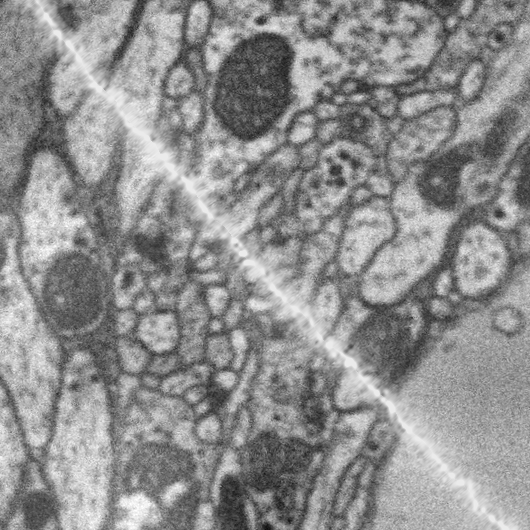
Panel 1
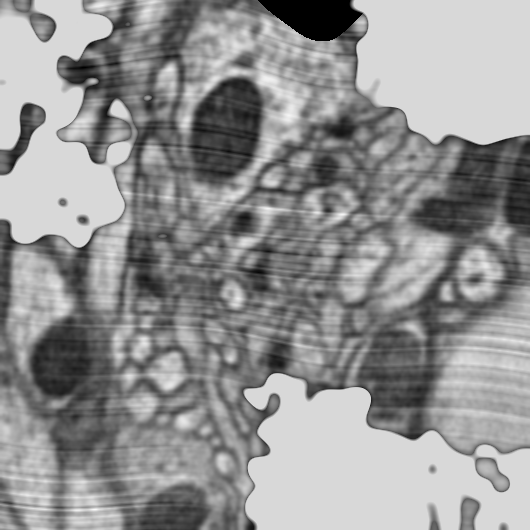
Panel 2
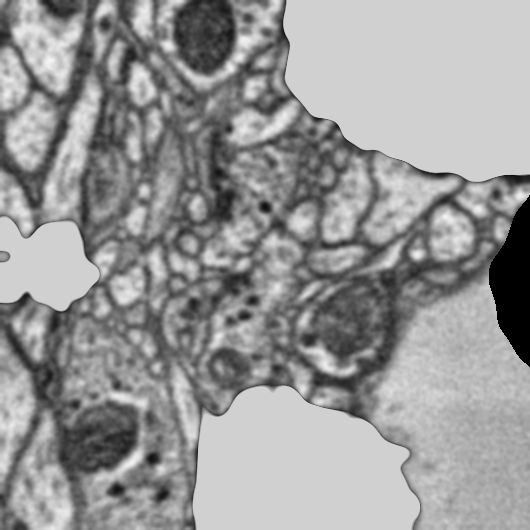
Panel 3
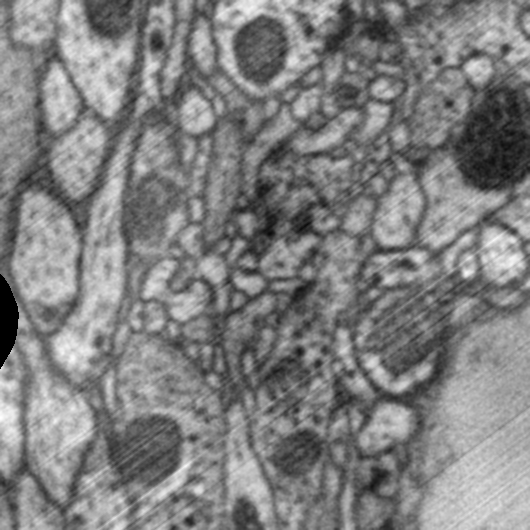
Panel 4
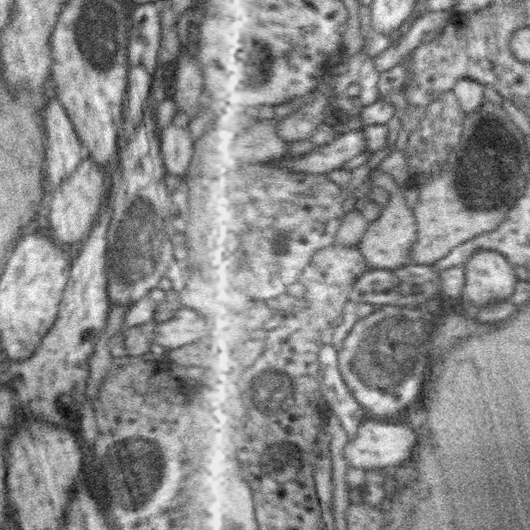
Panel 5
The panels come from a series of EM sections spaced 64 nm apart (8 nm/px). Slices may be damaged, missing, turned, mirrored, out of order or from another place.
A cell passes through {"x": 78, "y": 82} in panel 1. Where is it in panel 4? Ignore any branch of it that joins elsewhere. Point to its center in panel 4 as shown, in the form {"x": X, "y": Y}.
{"x": 61, "y": 105}

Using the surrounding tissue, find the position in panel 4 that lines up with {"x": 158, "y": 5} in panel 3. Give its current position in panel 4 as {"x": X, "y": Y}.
{"x": 214, "y": 21}

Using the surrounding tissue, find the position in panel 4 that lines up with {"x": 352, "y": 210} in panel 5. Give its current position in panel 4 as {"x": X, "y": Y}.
{"x": 362, "y": 189}

